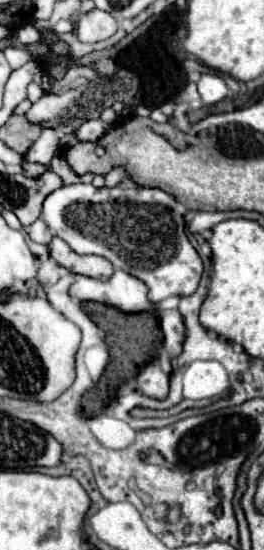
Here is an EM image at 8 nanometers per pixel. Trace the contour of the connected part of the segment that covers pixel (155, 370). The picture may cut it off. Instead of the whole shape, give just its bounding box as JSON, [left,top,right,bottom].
[133,361,169,399]

